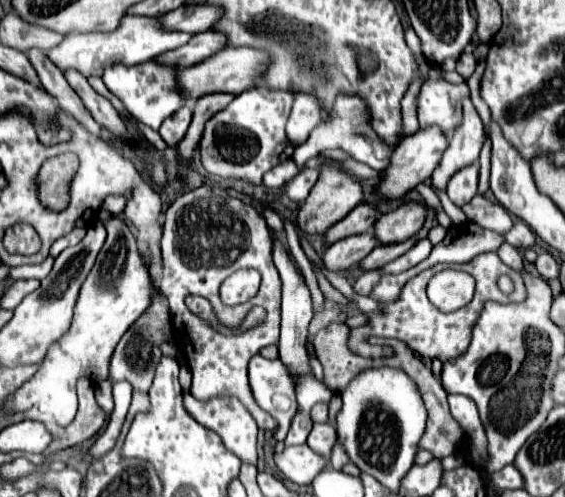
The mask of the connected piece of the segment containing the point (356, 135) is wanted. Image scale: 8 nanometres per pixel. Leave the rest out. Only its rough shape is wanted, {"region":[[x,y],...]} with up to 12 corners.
{"region":[[339,96],[329,120],[295,148],[303,168],[325,148],[343,148],[377,172],[393,148],[373,132],[359,96]]}

